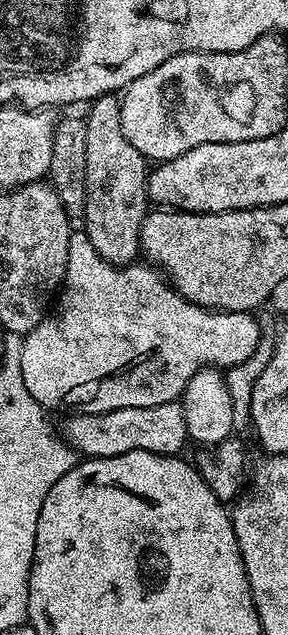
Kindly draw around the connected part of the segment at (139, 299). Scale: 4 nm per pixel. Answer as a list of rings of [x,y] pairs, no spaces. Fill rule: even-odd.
[[[82,231],[72,232],[69,239],[69,259],[67,270],[63,276],[61,292],[57,297],[57,304],[53,312],[44,317],[42,323],[33,327],[23,337],[23,350],[21,351],[21,379],[25,379],[25,387],[29,387],[29,395],[44,410],[67,409],[71,413],[104,413],[105,411],[117,411],[121,407],[157,407],[161,403],[179,401],[182,398],[189,379],[197,371],[214,367],[220,371],[228,371],[234,365],[243,365],[255,353],[259,345],[259,325],[254,321],[251,313],[225,313],[214,309],[206,309],[200,305],[194,305],[189,299],[185,299],[175,289],[174,285],[167,280],[166,276],[158,268],[150,264],[132,263],[122,267],[116,267],[105,263],[101,255],[89,243],[87,234]]]

